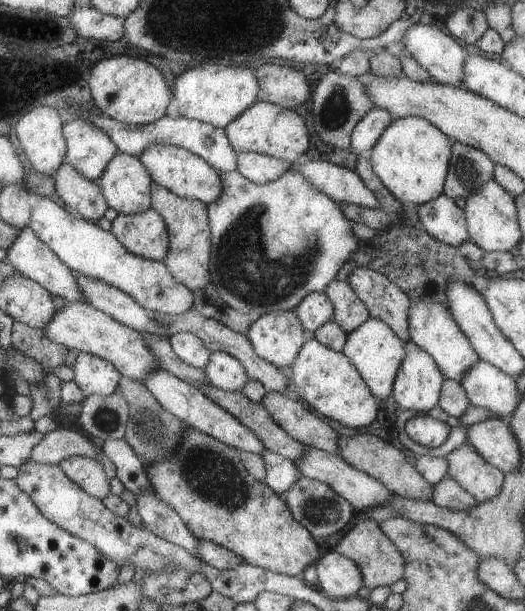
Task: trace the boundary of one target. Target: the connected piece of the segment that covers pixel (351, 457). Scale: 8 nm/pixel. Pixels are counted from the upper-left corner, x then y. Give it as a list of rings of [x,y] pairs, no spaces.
[[[356,434],[355,436],[338,436],[338,456],[358,472],[364,472],[377,480],[392,494],[398,494],[402,498],[414,498],[414,500],[430,500],[432,498],[432,485],[429,485],[412,464],[406,462],[401,451],[389,443],[370,434]]]

